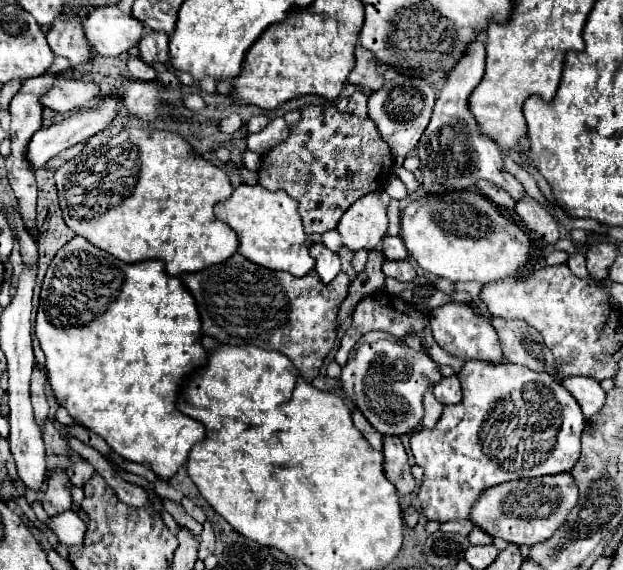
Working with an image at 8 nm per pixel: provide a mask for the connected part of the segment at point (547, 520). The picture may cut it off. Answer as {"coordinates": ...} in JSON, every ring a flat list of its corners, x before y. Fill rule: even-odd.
{"coordinates":[[570,471,534,479,518,479,508,481,496,487,490,487,478,497,470,521,482,527,488,535,500,537,506,543,518,545,536,545,548,541,556,535,560,527,564,527,568,513,578,503,578,485]]}

